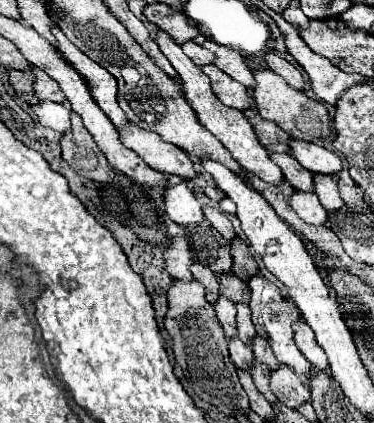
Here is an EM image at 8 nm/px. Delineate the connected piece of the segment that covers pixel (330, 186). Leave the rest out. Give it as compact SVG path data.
M315 175L315 195L319 197L321 205L327 211L335 211L335 209L341 209L345 205L341 195L339 195L337 181L329 175Z

